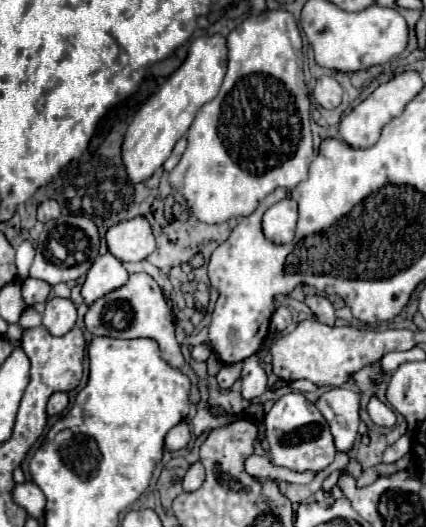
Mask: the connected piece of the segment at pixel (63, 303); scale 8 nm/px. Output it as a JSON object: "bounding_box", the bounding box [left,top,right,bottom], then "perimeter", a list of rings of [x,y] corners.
{"bounding_box":[43,297,77,335],"perimeter":[[[51,297],[47,299],[47,309],[43,313],[43,325],[51,335],[65,335],[77,321],[77,309],[71,299]]]}

